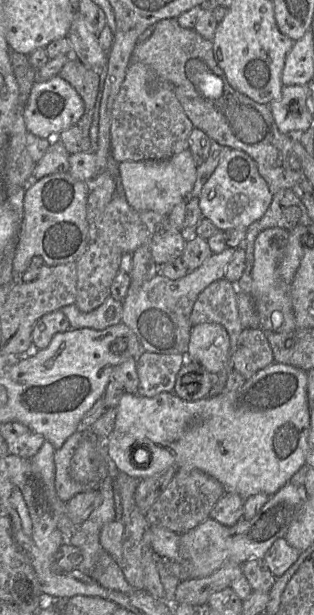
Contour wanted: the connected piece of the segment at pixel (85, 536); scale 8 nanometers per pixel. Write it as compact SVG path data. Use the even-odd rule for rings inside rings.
M107 475L101 481L99 492L101 494L100 504L89 514L87 519L80 526L78 526L78 529L69 539L64 539L64 544L71 544L81 550L83 559L75 569L95 579L105 588L128 593L135 589L125 579L124 573L120 566L114 561L111 555L102 548L100 544L100 531L102 526L115 520L113 480L109 475Z

